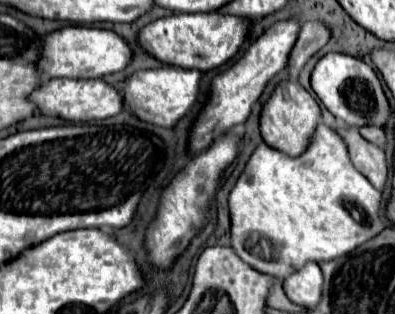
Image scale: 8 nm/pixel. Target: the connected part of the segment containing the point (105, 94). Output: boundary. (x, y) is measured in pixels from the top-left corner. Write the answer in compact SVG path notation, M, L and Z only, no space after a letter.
M51 78L47 84L41 84L33 94L31 100L39 106L39 114L49 114L49 116L59 116L65 120L73 122L89 122L89 120L101 120L119 114L125 104L123 104L123 92L101 80L101 78Z

